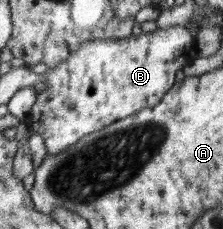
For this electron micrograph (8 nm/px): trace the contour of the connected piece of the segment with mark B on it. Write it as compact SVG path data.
M172 26L117 40L87 40L68 60L47 70L43 90L26 118L31 133L45 140L46 156L61 154L84 136L161 102L177 70L187 66L193 38L187 27Z

